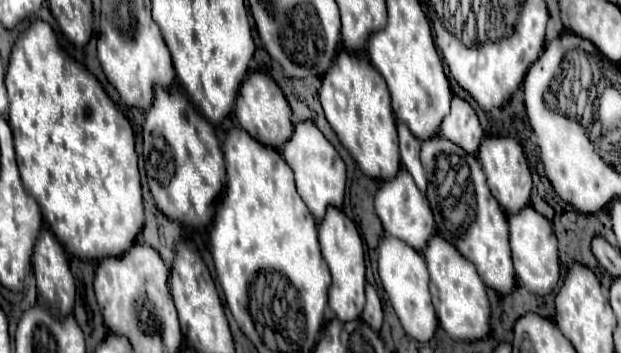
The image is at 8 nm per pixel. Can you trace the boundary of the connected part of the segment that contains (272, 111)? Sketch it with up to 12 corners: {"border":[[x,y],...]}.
{"border":[[264,72],[248,74],[234,114],[266,146],[292,134],[290,106]]}

